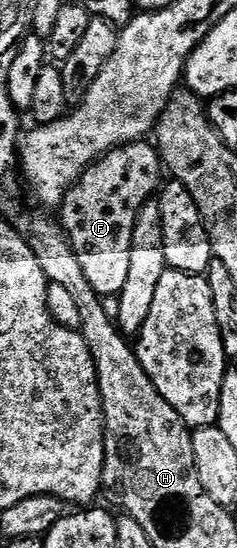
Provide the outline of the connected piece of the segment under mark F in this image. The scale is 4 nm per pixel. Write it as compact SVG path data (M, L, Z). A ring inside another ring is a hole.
M153 142L130 143L103 156L67 198L64 227L70 236L70 244L84 265L88 281L103 297L121 296L126 288L136 250L138 214L154 194L154 198L159 194L164 183L162 171L164 159Z

